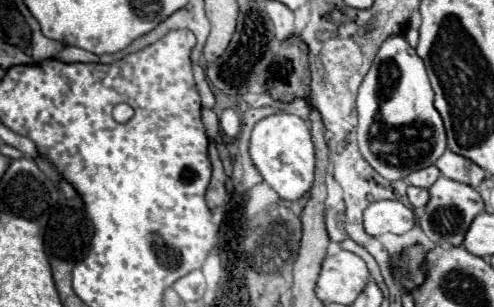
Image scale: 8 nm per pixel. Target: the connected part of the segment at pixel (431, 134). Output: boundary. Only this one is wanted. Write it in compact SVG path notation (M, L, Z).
M392 36L384 42L374 58L372 68L364 76L358 90L358 146L368 164L386 180L404 180L410 172L434 164L446 150L446 134L442 118L434 108L434 92L424 70L424 62L404 36Z

